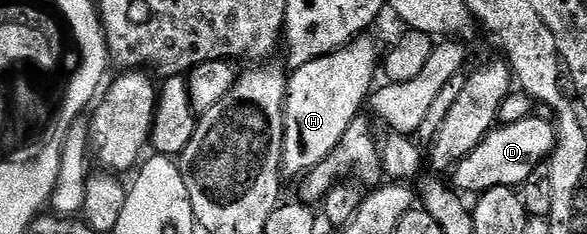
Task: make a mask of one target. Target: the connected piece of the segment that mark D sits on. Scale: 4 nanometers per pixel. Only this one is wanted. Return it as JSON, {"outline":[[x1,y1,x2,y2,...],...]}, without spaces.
{"outline":[[530,116,515,124,498,125,488,132,479,145,456,165,454,187,461,192,471,190,482,194,495,187,520,187,534,176,537,165,544,163,553,153,559,139,552,121]]}

